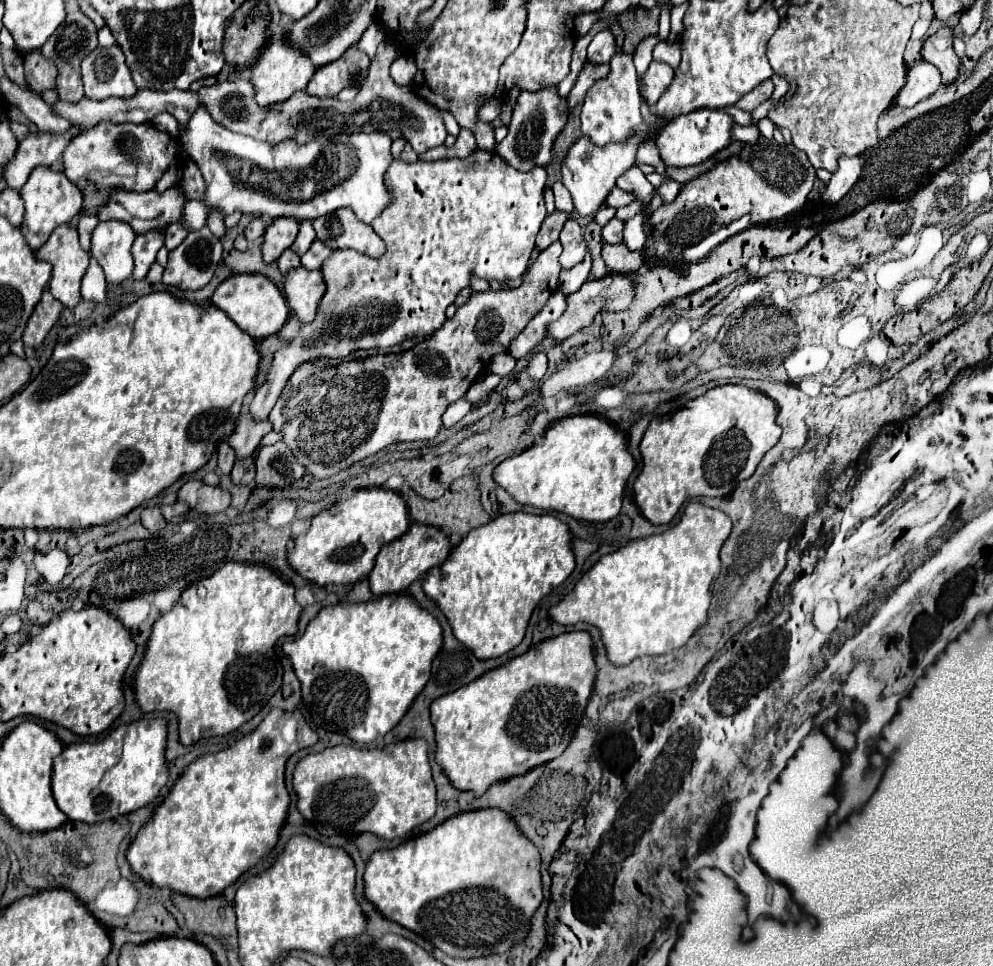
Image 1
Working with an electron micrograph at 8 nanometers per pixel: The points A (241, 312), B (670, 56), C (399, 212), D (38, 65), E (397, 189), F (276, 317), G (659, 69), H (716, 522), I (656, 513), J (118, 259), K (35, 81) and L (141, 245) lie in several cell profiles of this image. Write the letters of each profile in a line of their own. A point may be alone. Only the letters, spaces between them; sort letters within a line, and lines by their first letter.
A F
B
C E
D K
G
H
I
J
L

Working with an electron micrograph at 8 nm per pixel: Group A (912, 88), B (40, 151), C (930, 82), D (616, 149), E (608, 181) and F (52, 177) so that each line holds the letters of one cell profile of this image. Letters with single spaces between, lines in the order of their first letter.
A C
B
D E
F

